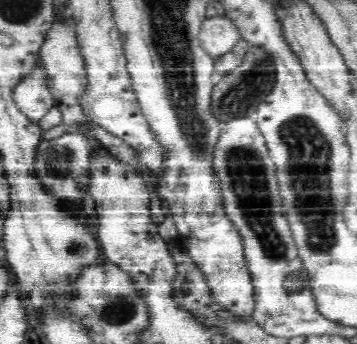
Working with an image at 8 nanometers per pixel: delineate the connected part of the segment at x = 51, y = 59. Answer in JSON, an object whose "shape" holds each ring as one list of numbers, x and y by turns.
{"shape":[[56,21,52,31,48,33,48,39,41,46,39,58,40,61,44,61,44,65,47,65,48,75,52,77,52,94,55,105,62,109,64,123,69,125,77,121,78,123,86,121,85,114,78,107,79,97,85,91,87,76,83,56,76,40,76,31]]}

